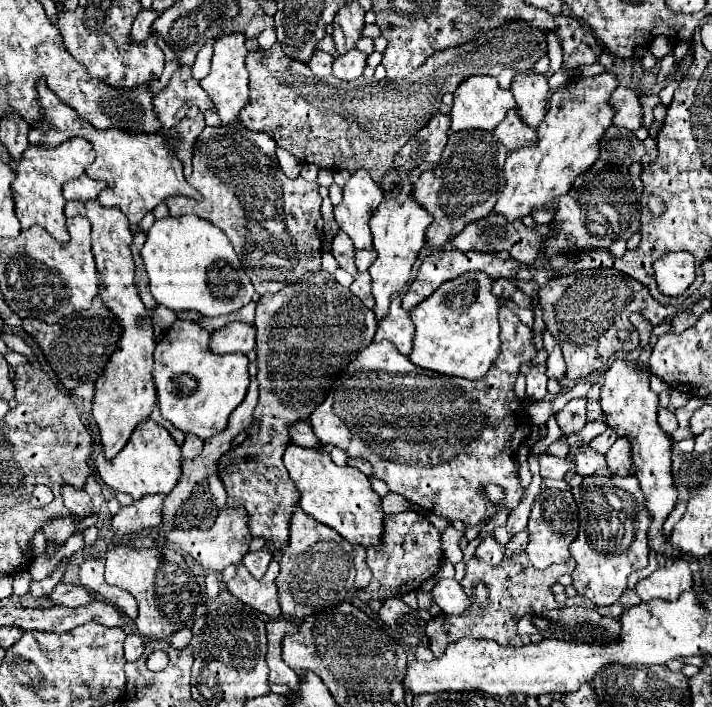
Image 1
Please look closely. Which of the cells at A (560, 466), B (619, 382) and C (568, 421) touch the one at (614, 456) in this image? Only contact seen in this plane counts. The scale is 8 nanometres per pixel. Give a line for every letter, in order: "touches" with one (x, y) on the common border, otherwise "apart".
A: apart
B: touches (631, 447)
C: apart

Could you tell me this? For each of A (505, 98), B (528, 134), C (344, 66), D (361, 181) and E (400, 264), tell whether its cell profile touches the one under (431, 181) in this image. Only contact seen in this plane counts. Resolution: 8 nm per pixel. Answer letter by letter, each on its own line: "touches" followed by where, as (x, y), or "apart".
A: touches (471, 128)
B: touches (500, 142)
C: apart
D: apart
E: touches (427, 211)

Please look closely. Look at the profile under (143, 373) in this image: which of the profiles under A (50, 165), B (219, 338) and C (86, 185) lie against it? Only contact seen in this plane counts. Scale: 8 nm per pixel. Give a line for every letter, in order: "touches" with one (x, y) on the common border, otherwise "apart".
A: touches (63, 209)
B: apart
C: touches (81, 201)

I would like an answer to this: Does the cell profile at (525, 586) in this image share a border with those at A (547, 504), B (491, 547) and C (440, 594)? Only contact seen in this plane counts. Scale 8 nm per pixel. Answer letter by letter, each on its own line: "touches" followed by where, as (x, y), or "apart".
A: touches (546, 567)
B: touches (487, 562)
C: touches (456, 613)

